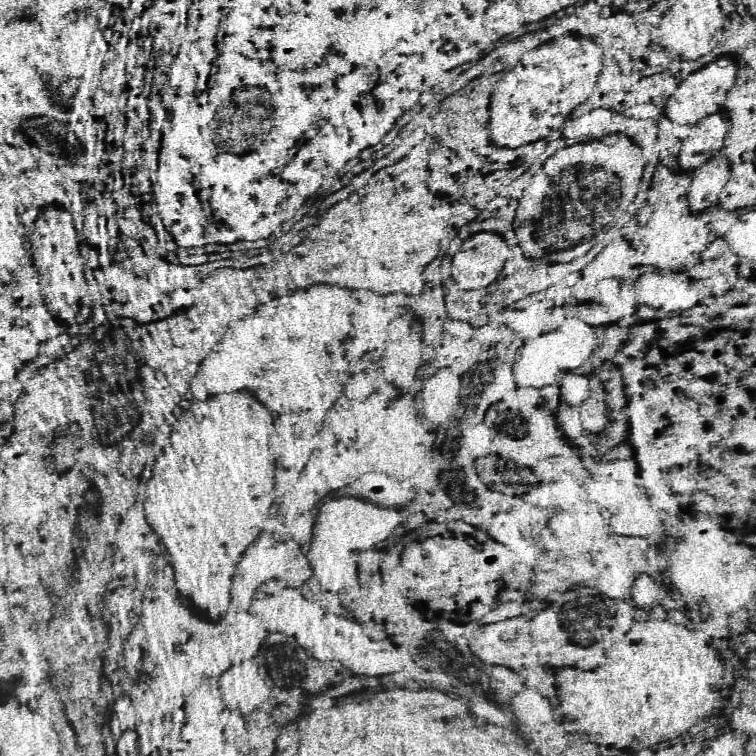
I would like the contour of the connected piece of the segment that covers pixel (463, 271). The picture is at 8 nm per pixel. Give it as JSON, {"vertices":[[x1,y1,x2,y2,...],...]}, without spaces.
{"vertices":[[489,231,471,235,453,257,453,283,461,291,483,291,497,281,507,255,507,245,499,235]]}

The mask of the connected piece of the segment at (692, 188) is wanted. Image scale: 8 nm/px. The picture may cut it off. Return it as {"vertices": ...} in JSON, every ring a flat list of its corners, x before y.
{"vertices":[[713,157,713,159,705,159,705,163,701,163,701,167,697,167,691,173,691,183,689,183,689,191,687,191,687,199,689,199,689,207,693,211,701,211,707,205,715,203,717,195,721,193,725,181,727,181,727,163,721,157]]}

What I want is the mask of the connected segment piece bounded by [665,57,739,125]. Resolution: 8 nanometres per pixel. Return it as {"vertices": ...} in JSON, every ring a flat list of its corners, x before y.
{"vertices":[[719,57,707,65,703,65,701,69,697,69,695,73,687,75,675,95,667,101,665,105,665,117,667,119,673,119,673,121,681,121,681,123,689,123,689,125,695,125,697,121,701,121,705,115,711,115,711,113,717,113,721,111,723,107,723,101,725,101,725,95,729,93,729,89,733,87,735,83,735,77,737,77,737,63,731,59,731,57]]}

